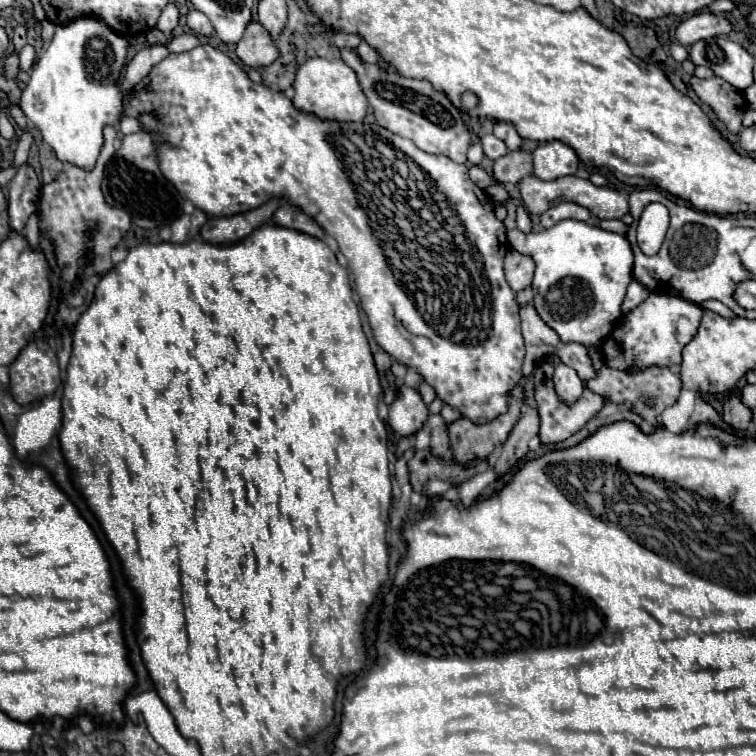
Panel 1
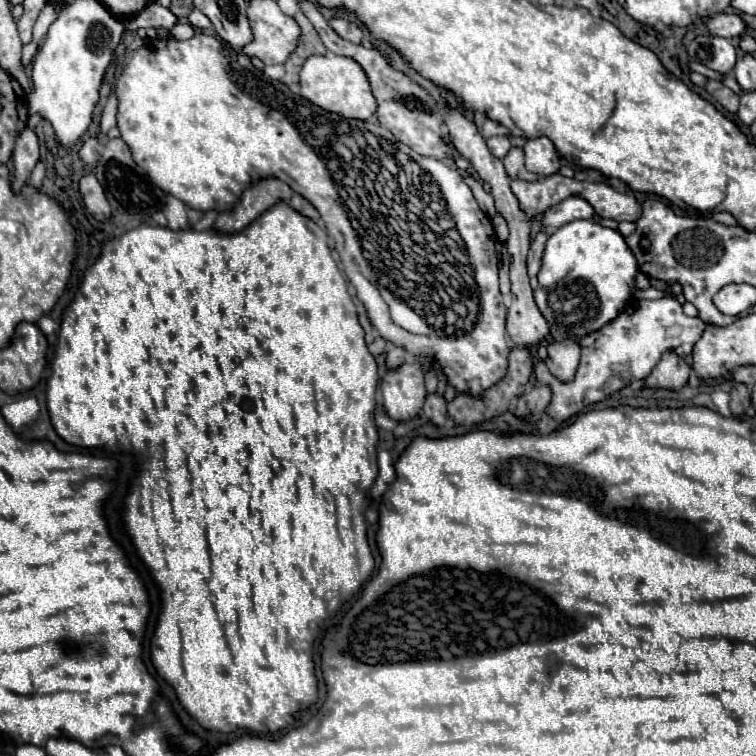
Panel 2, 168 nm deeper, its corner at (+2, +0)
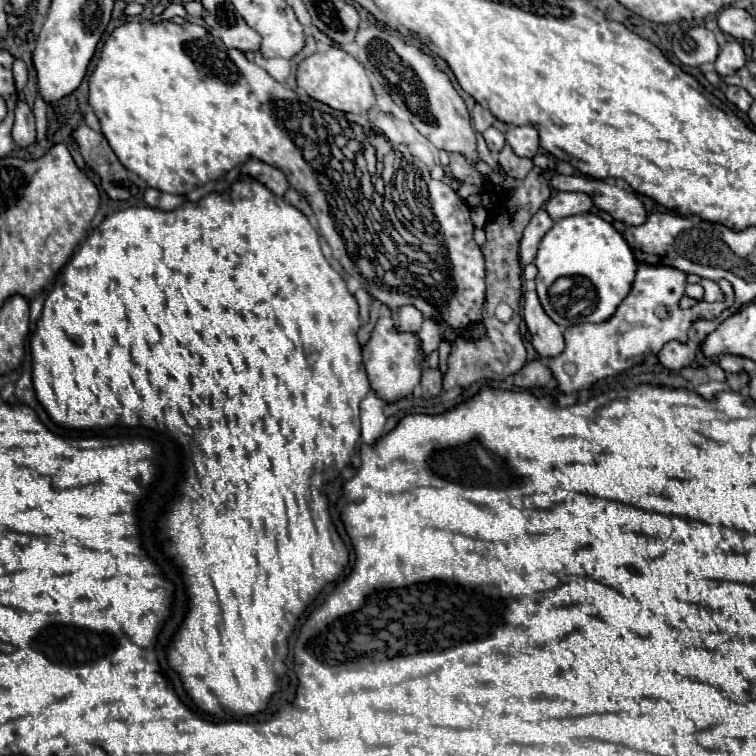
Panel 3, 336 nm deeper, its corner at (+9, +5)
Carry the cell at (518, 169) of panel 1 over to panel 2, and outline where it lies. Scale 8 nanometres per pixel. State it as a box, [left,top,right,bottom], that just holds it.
[504,148,538,182]

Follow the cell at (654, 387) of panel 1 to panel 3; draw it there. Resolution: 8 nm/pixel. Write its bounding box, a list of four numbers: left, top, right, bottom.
[657,341,695,371]

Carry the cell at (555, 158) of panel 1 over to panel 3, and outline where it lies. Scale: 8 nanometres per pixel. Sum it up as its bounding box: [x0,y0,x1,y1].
[505,125,539,159]

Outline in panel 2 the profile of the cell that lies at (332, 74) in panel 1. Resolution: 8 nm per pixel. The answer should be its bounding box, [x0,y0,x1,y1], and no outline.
[300,56,376,120]

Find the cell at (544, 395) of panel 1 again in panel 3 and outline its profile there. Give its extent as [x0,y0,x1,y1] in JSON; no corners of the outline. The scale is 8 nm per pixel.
[547,265,735,395]

